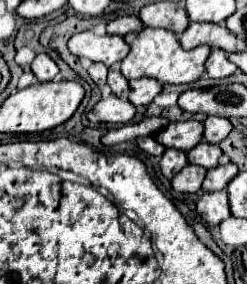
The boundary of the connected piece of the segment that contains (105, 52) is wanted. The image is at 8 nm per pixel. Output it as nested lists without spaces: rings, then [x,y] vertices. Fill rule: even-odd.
[[[87,30],[87,32],[77,32],[69,38],[69,50],[75,56],[85,56],[93,62],[103,62],[109,68],[127,56],[129,46],[121,36],[109,36],[109,34],[99,36]]]

